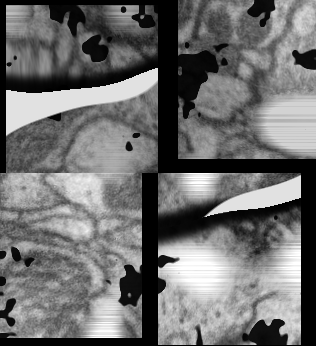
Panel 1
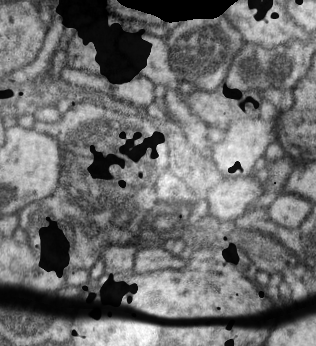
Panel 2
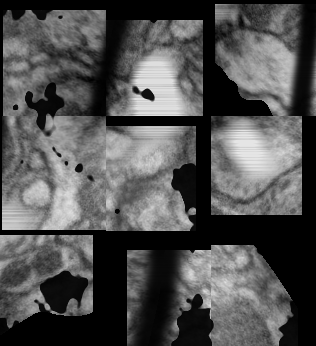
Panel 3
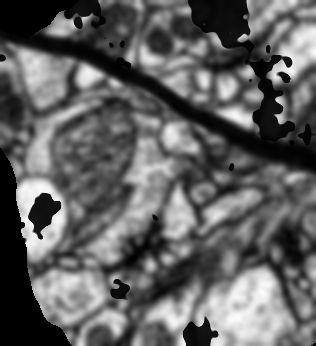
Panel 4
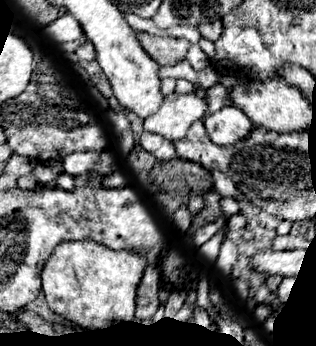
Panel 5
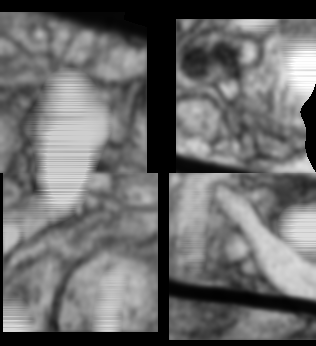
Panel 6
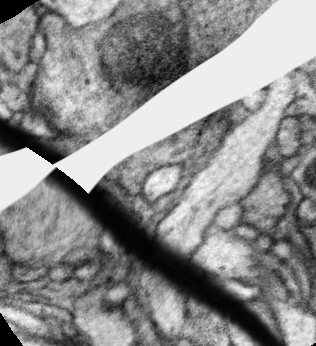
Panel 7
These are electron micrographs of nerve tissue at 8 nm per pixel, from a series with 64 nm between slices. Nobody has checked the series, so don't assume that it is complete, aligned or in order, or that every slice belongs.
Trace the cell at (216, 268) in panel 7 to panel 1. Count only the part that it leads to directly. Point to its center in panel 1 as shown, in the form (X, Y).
(203, 138)

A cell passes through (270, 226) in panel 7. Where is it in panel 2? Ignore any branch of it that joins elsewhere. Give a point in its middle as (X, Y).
(219, 109)

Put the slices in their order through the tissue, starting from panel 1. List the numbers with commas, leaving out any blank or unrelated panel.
1, 2, 3, 5, 4, 6, 7

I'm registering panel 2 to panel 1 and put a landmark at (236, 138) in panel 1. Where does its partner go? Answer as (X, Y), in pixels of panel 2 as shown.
(254, 190)

